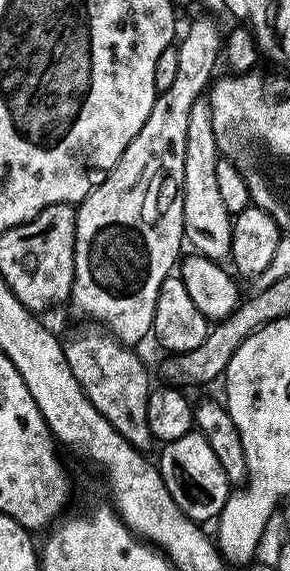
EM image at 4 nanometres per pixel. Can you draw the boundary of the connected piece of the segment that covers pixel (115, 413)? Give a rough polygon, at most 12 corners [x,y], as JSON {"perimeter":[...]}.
{"perimeter":[[92,323],[63,346],[90,403],[135,449],[154,441],[137,350]]}

